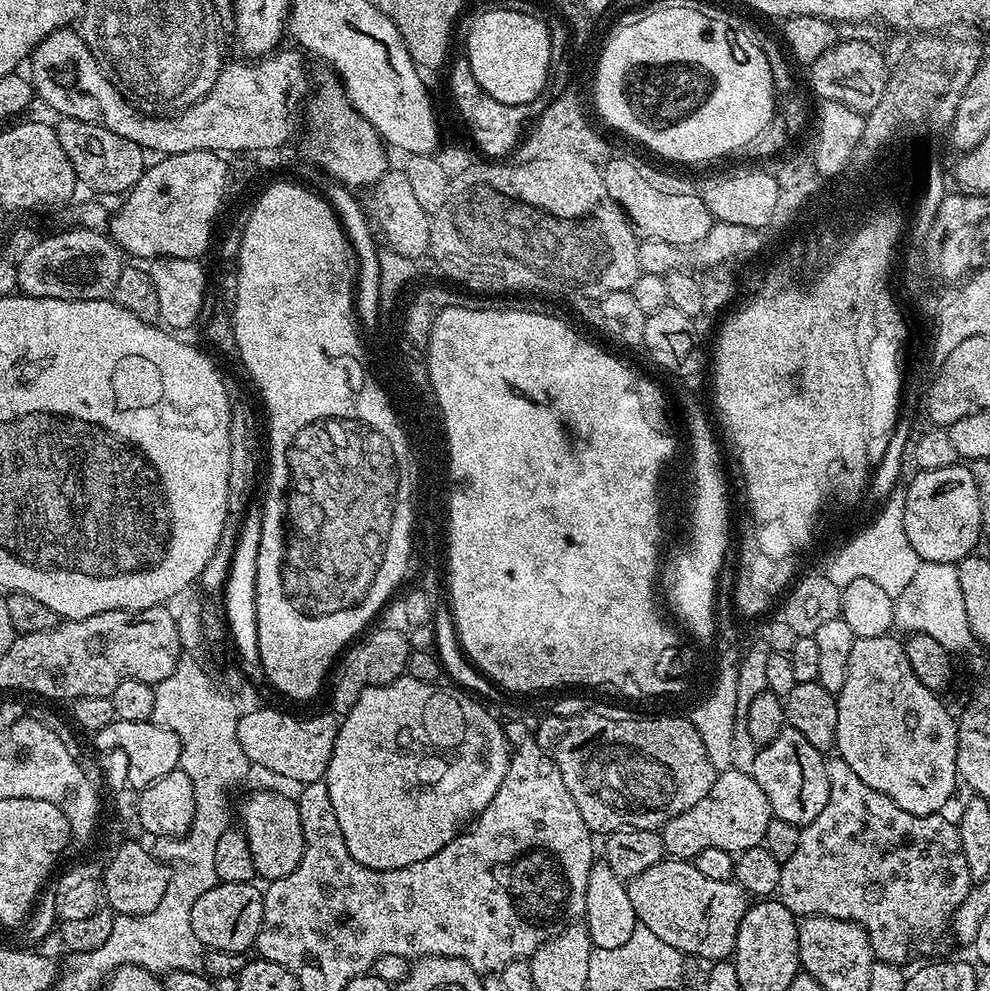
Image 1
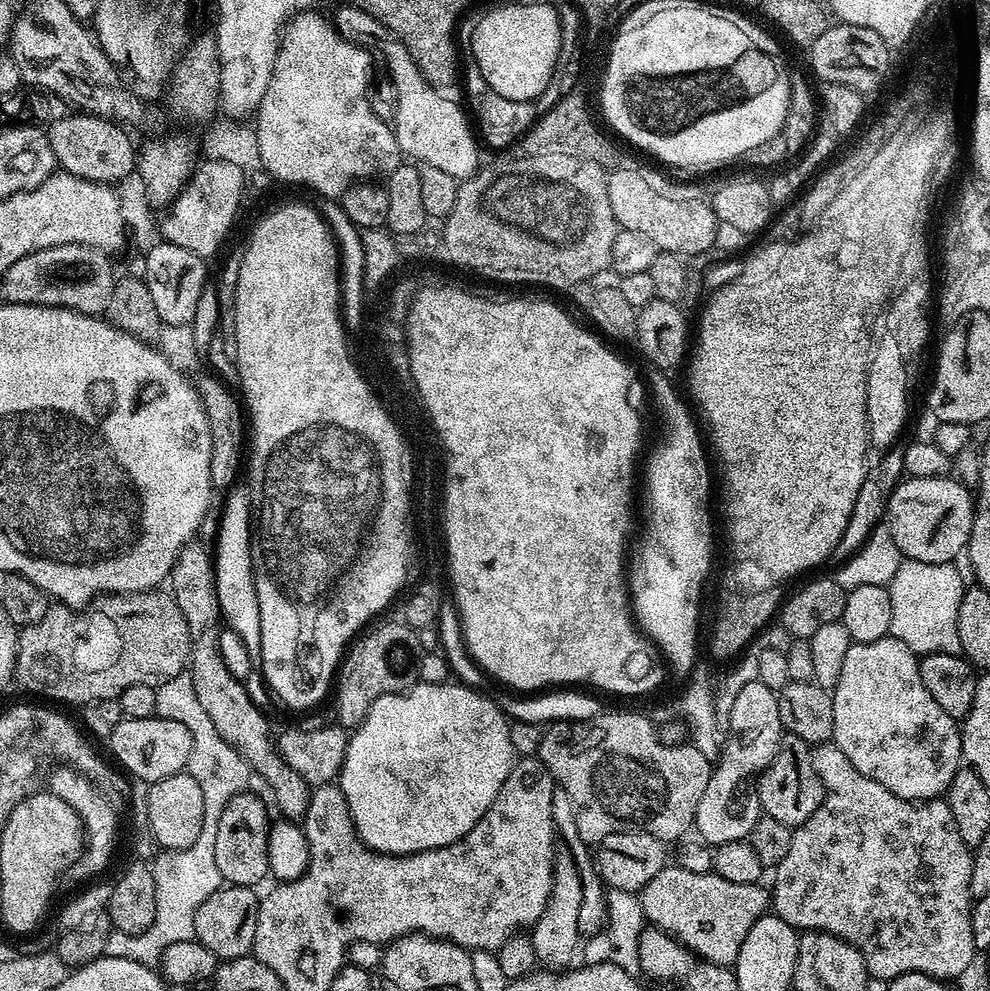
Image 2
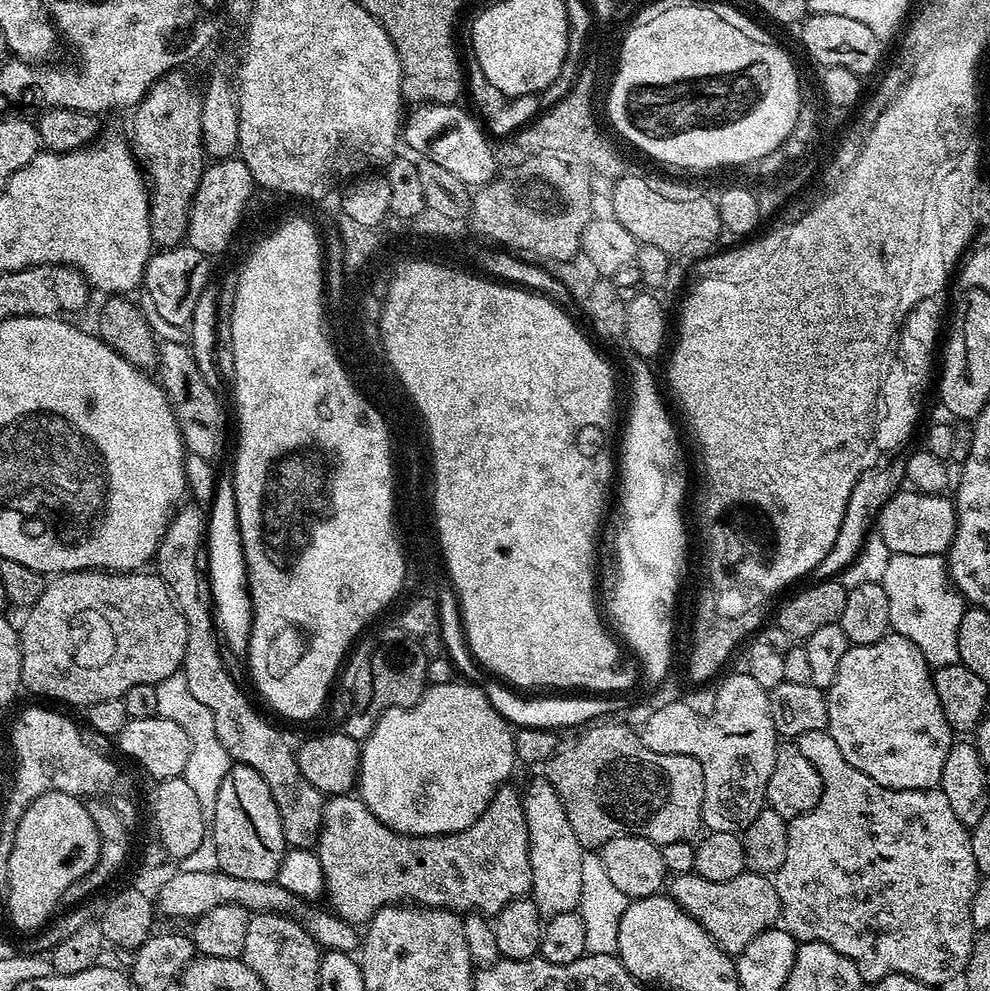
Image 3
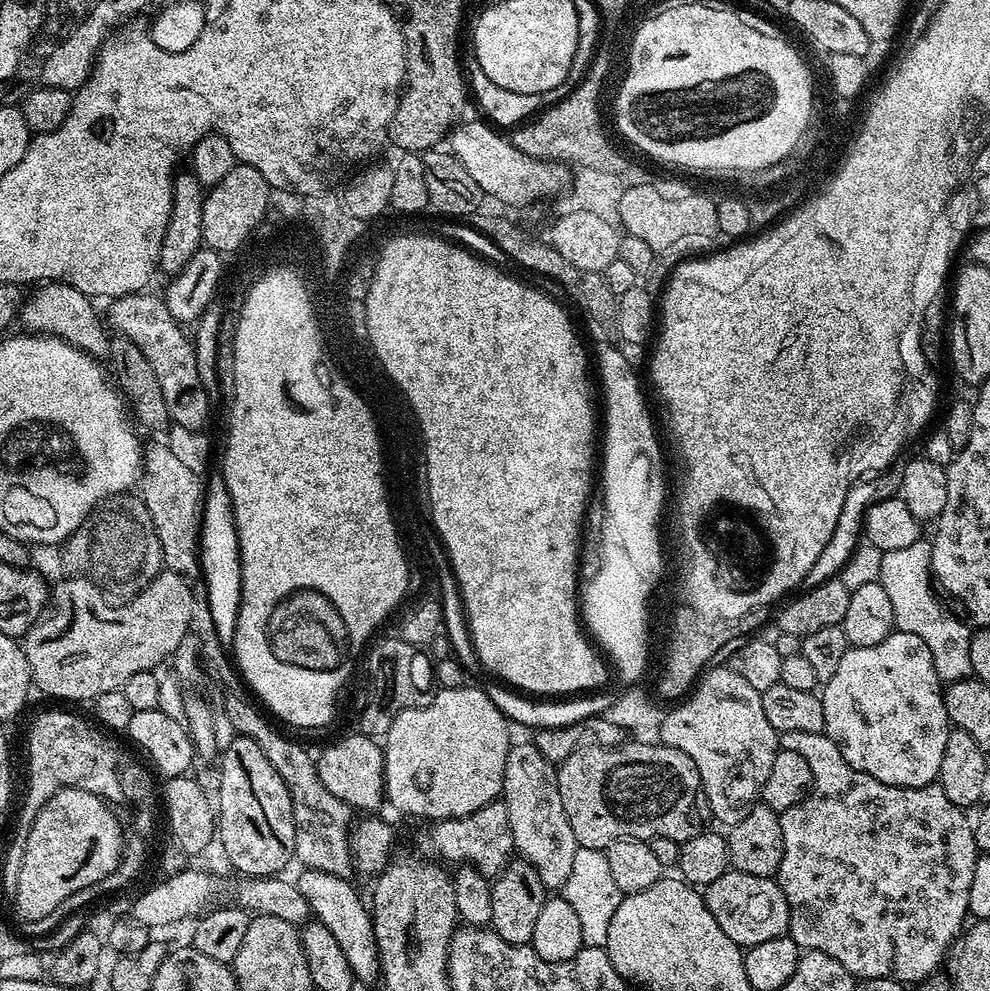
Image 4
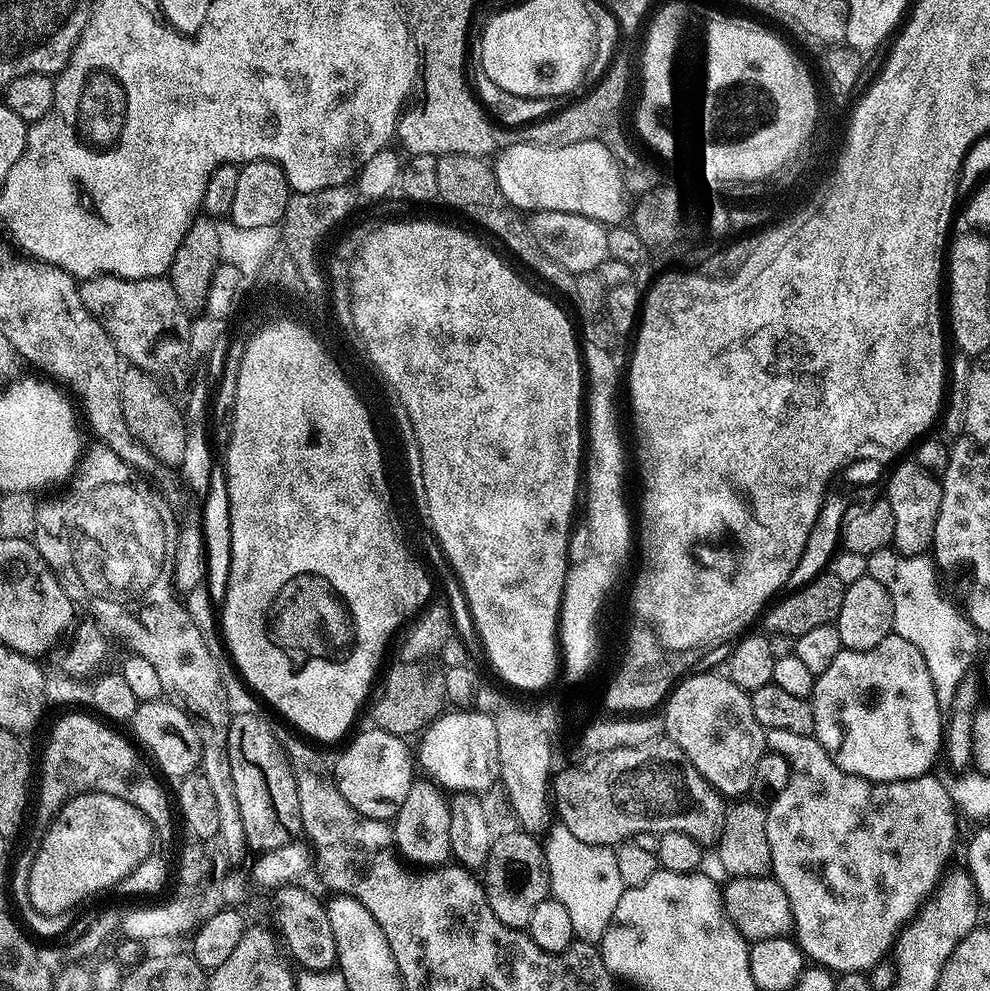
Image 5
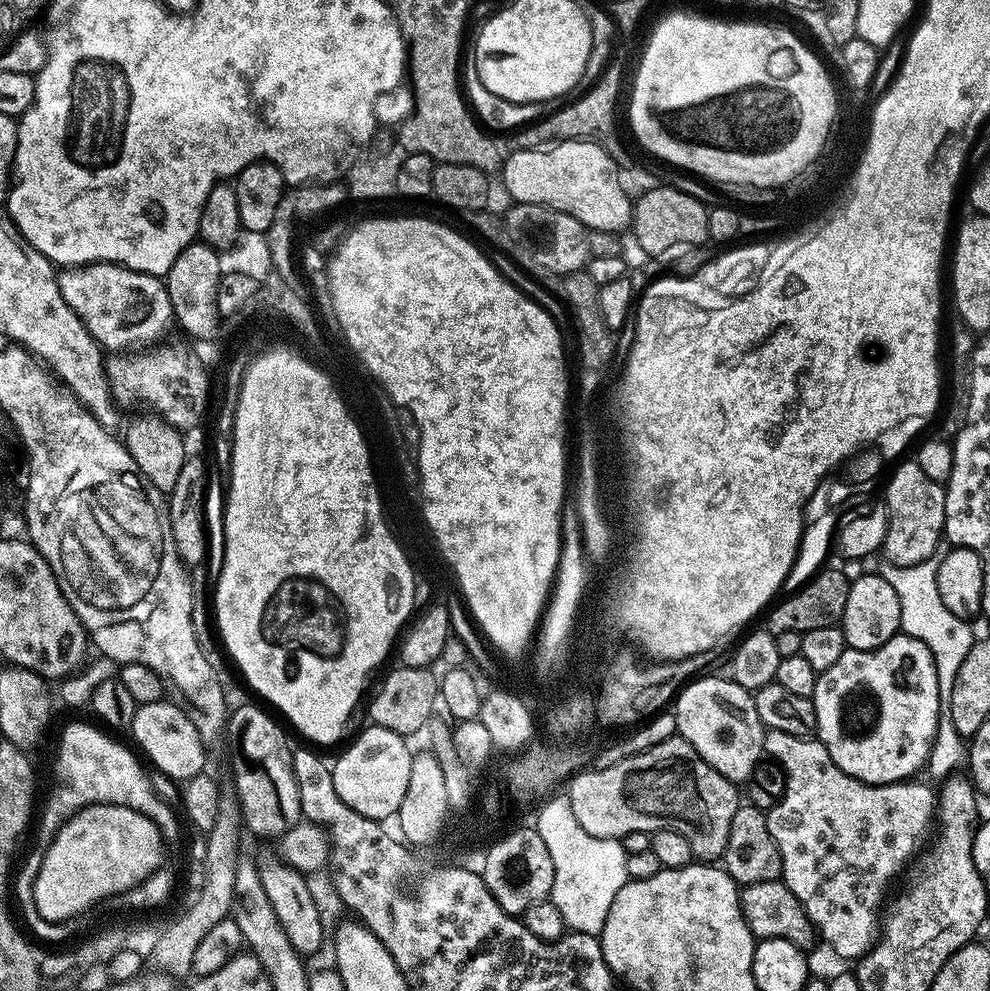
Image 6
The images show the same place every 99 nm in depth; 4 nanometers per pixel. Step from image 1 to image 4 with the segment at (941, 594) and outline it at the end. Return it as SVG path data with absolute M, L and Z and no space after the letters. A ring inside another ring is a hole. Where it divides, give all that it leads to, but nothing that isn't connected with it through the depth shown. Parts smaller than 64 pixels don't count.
M921 538L914 542L914 546L886 552L882 558L878 582L890 597L890 606L894 606L895 627L906 634L918 634L918 638L922 638L922 642L930 646L938 678L942 682L969 679L972 676L970 642L973 629L963 619L960 621L958 617L951 616L936 597L937 589L932 578L931 543Z

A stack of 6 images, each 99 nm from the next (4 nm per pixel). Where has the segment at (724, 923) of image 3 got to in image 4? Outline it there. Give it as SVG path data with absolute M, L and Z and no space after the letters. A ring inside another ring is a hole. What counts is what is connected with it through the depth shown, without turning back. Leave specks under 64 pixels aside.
M729 870L722 878L714 878L714 882L706 885L702 895L710 914L714 914L718 926L722 926L722 934L728 935L730 942L740 945L741 949L788 935L788 899L773 877Z

